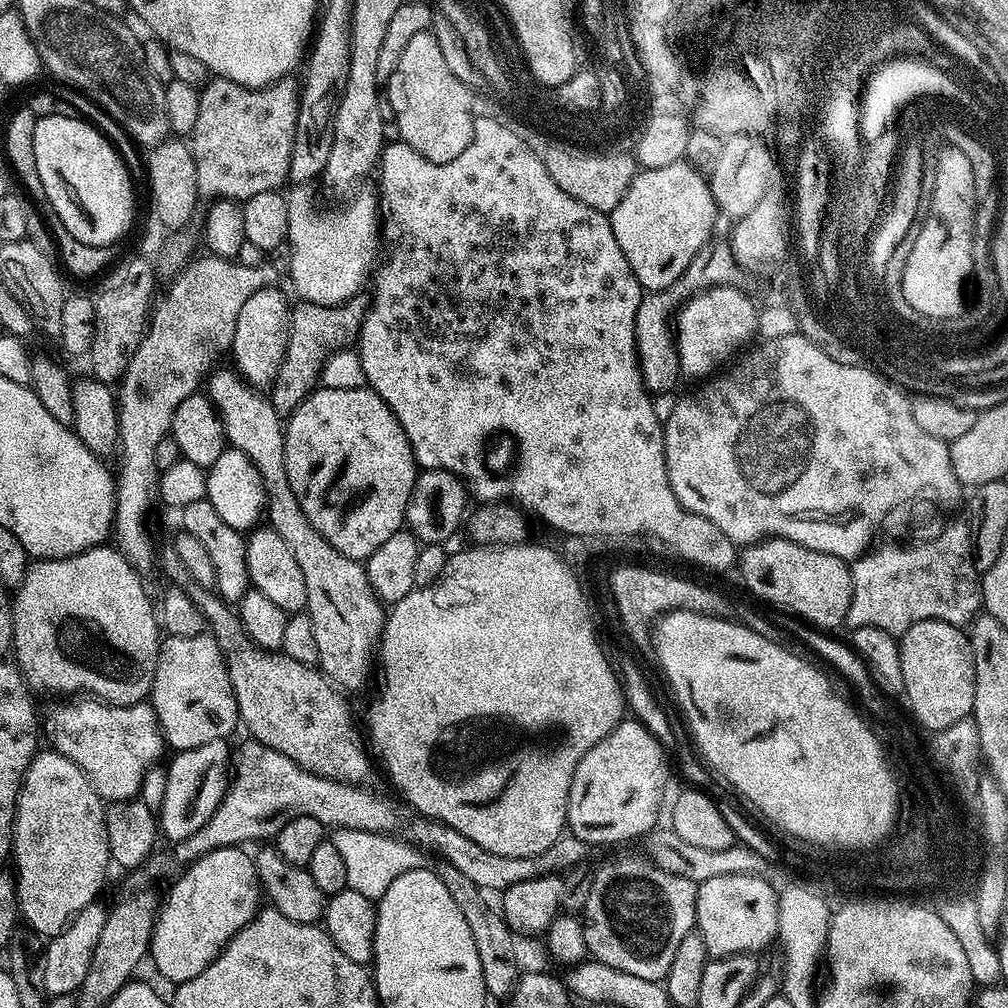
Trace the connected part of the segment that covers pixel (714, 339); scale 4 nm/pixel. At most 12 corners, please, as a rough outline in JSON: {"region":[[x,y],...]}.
{"region":[[736,286],[679,309],[685,377],[708,378],[757,335],[757,305]]}

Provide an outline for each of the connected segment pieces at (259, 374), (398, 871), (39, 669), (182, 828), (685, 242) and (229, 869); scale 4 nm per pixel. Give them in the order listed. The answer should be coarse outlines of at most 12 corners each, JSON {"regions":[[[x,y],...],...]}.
{"regions":[[[259,288],[238,313],[230,356],[253,386],[286,358],[290,303]],[[338,828],[348,887],[378,902],[425,853],[391,836]],[[112,546],[29,563],[33,689],[149,699],[162,629]],[[227,739],[166,764],[158,828],[185,840],[218,810],[230,779]],[[637,171],[610,219],[641,289],[674,283],[713,239],[709,181]],[[219,848],[159,905],[150,960],[198,978],[261,907],[256,862]]]}

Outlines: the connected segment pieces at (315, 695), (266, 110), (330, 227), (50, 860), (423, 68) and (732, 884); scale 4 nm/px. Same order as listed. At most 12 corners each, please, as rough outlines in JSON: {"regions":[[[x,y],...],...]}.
{"regions":[[[175,547],[168,582],[224,652],[247,735],[308,772],[363,785],[372,768],[319,667],[256,645]],[[292,74],[212,78],[190,147],[201,197],[285,187],[300,109]],[[375,195],[334,218],[289,199],[305,303],[359,295],[380,250]],[[37,751],[10,857],[19,919],[43,938],[97,903],[105,801]],[[429,30],[386,85],[400,140],[435,164],[470,146],[472,92]],[[734,874],[696,889],[709,957],[777,939],[778,892]]]}

